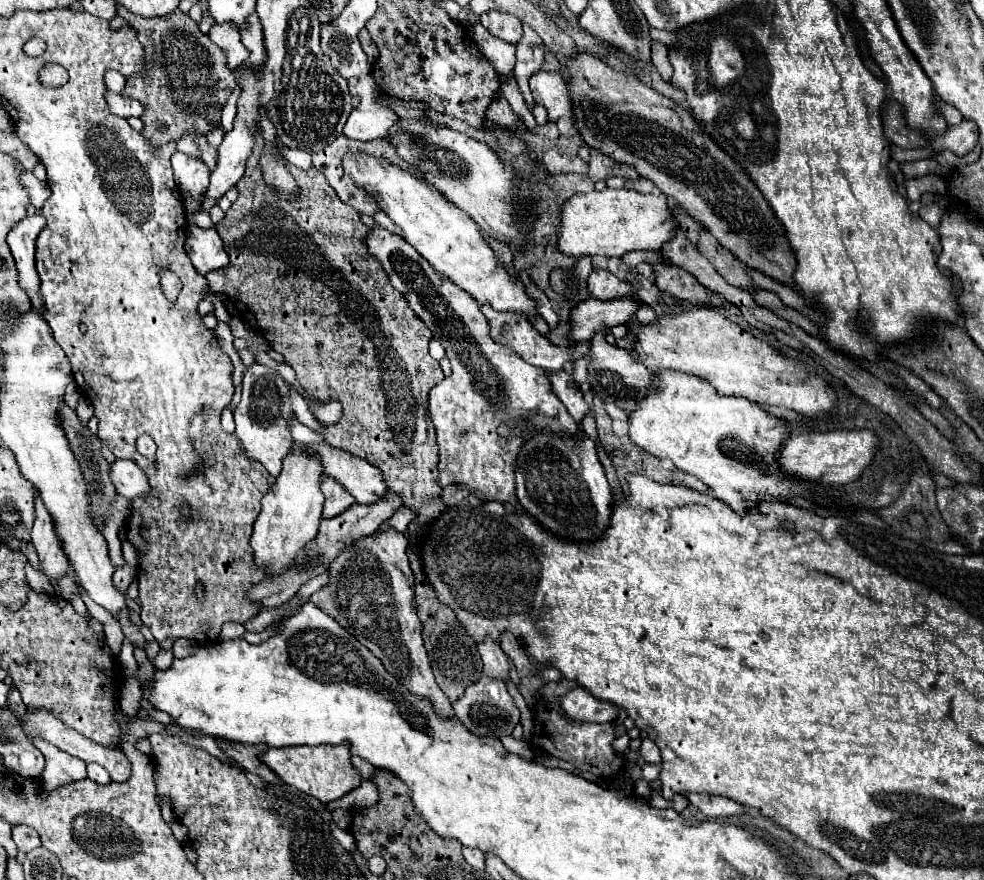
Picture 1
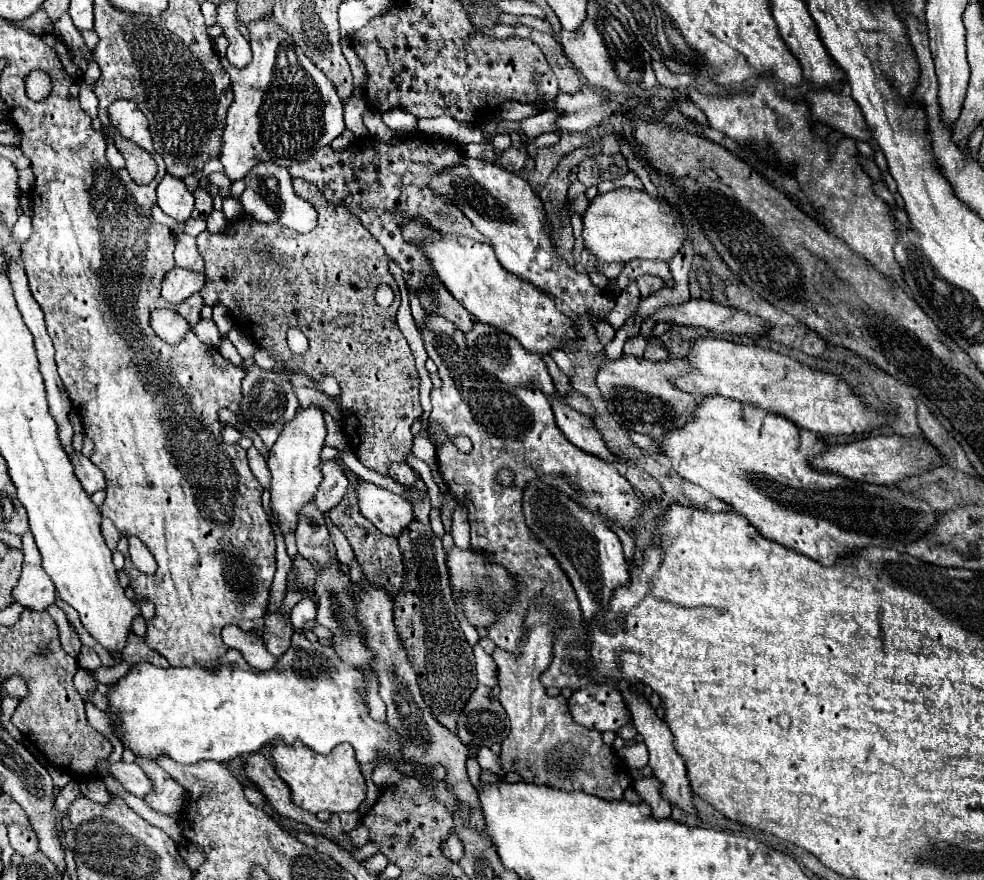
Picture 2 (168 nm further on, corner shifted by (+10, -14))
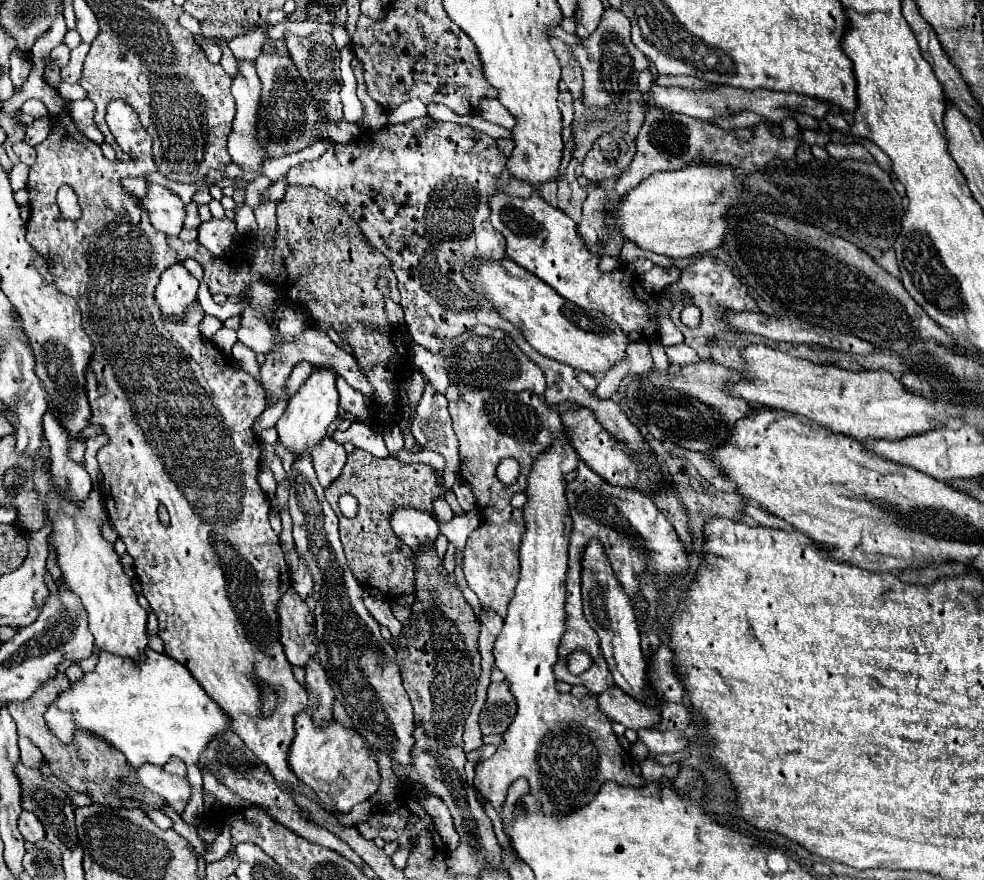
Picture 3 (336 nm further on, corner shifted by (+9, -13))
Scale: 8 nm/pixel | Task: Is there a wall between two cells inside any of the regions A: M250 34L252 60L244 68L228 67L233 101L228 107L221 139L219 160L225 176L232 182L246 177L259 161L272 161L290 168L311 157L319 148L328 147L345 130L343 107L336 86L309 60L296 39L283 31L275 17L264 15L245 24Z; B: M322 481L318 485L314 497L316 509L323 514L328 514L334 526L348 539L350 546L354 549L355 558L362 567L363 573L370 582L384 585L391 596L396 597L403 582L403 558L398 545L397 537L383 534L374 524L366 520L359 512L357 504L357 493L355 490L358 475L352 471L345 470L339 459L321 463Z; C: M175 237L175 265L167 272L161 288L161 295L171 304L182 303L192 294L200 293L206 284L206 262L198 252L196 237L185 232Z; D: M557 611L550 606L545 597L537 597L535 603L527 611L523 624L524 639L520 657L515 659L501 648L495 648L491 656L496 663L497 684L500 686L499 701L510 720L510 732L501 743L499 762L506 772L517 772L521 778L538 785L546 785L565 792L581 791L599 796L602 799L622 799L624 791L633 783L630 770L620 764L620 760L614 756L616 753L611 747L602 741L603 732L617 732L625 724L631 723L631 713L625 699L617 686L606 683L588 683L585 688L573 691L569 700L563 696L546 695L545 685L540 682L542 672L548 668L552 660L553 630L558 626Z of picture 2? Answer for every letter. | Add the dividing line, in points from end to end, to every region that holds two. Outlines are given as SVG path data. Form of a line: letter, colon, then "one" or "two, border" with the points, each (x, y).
A: one
B: two, border (346, 470), (349, 484), (343, 495), (342, 502), (327, 512)
C: two, border (174, 265), (189, 269), (204, 272)
D: two, border (567, 700), (567, 712), (574, 721), (584, 727), (601, 732)

